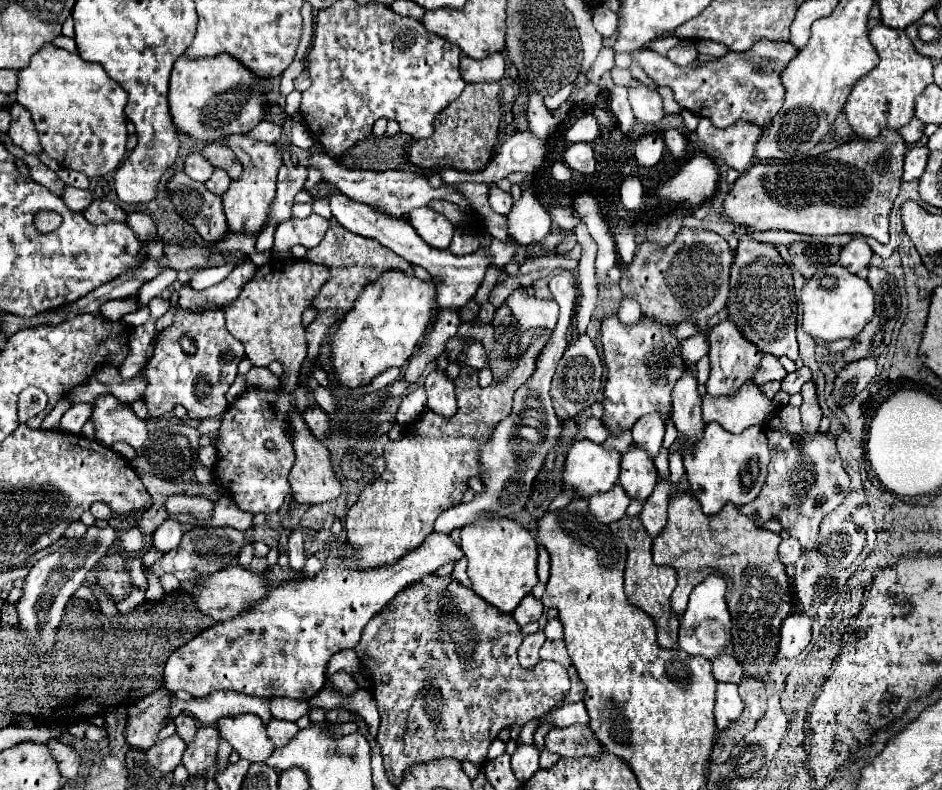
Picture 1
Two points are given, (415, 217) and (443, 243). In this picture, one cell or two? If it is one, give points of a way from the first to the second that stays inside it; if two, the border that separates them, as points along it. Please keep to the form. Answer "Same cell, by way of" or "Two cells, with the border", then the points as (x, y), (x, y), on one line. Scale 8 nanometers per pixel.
Same cell, by way of (434, 242)

